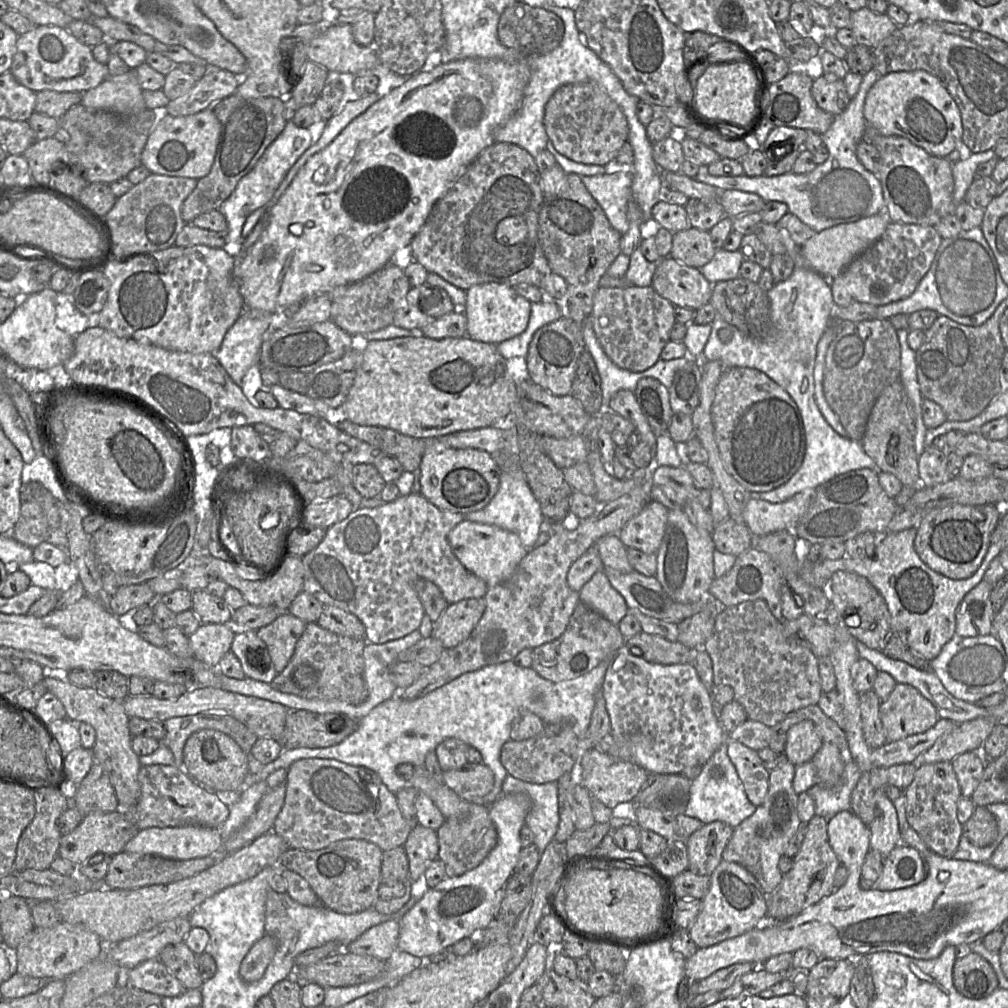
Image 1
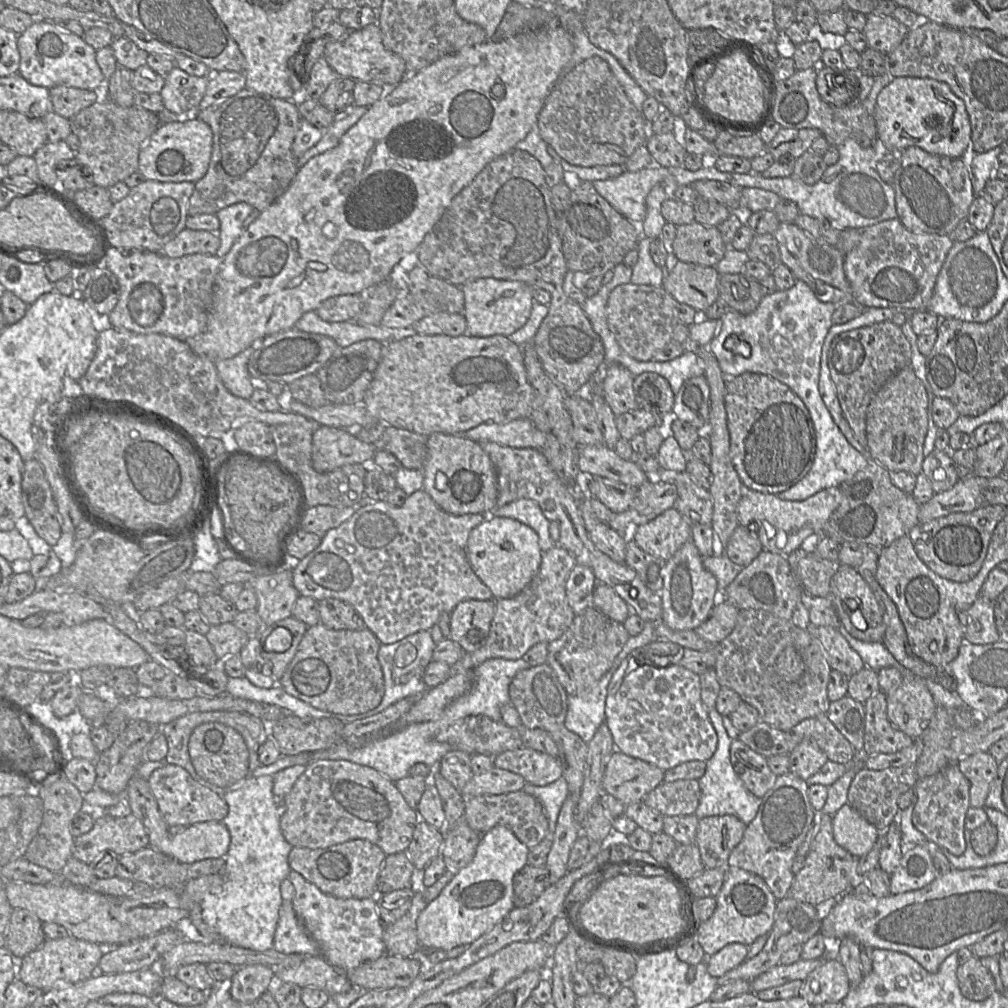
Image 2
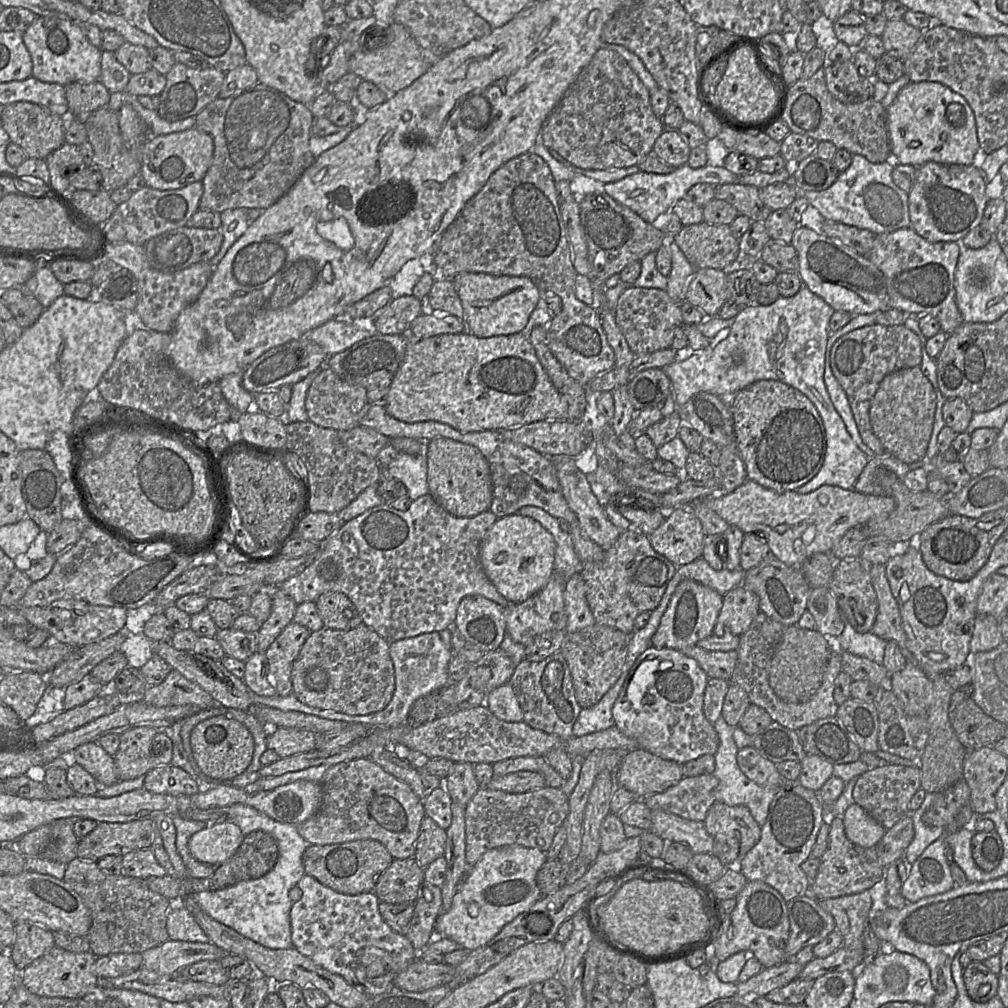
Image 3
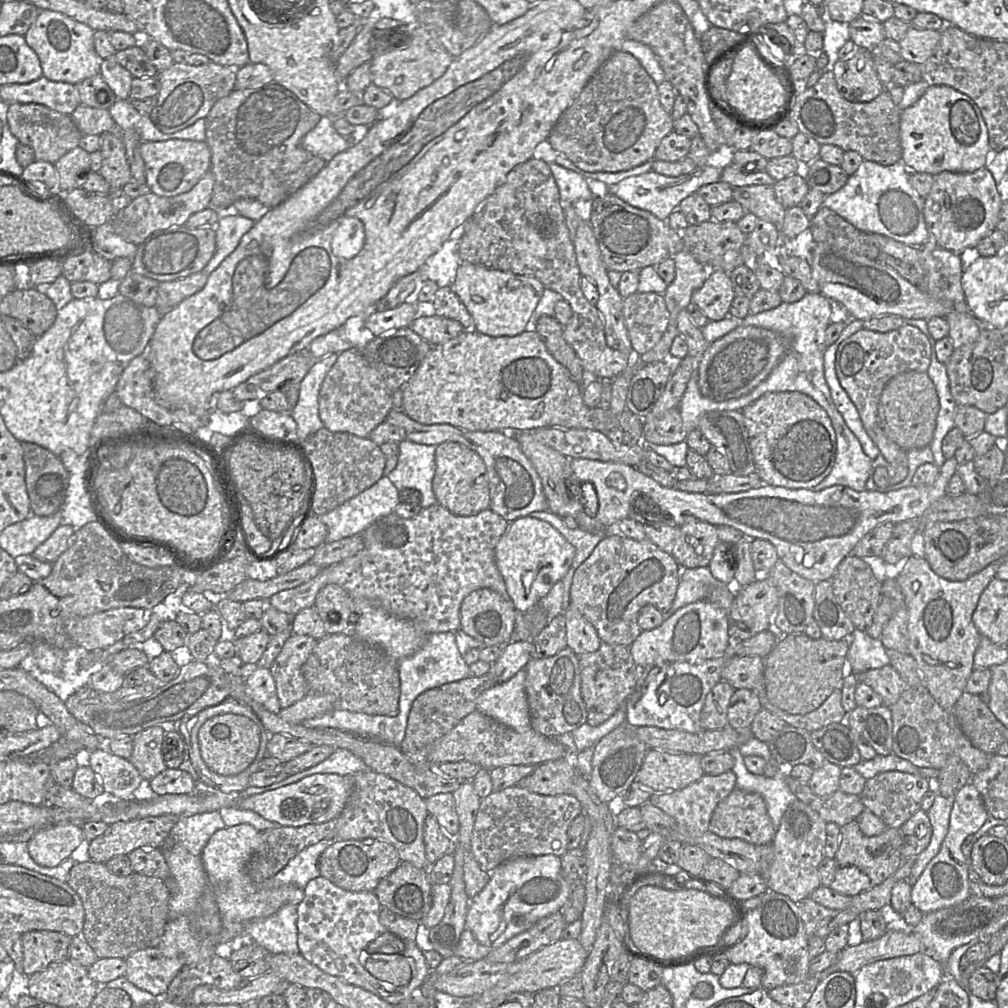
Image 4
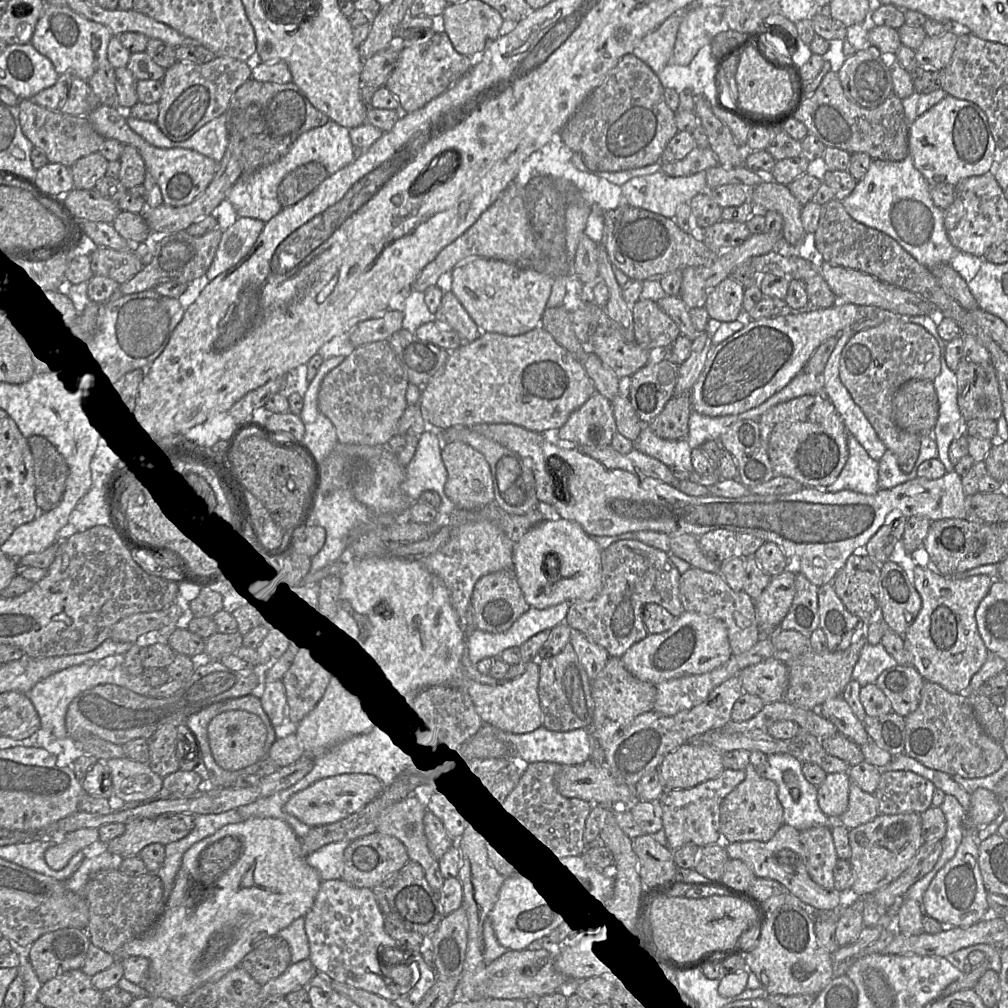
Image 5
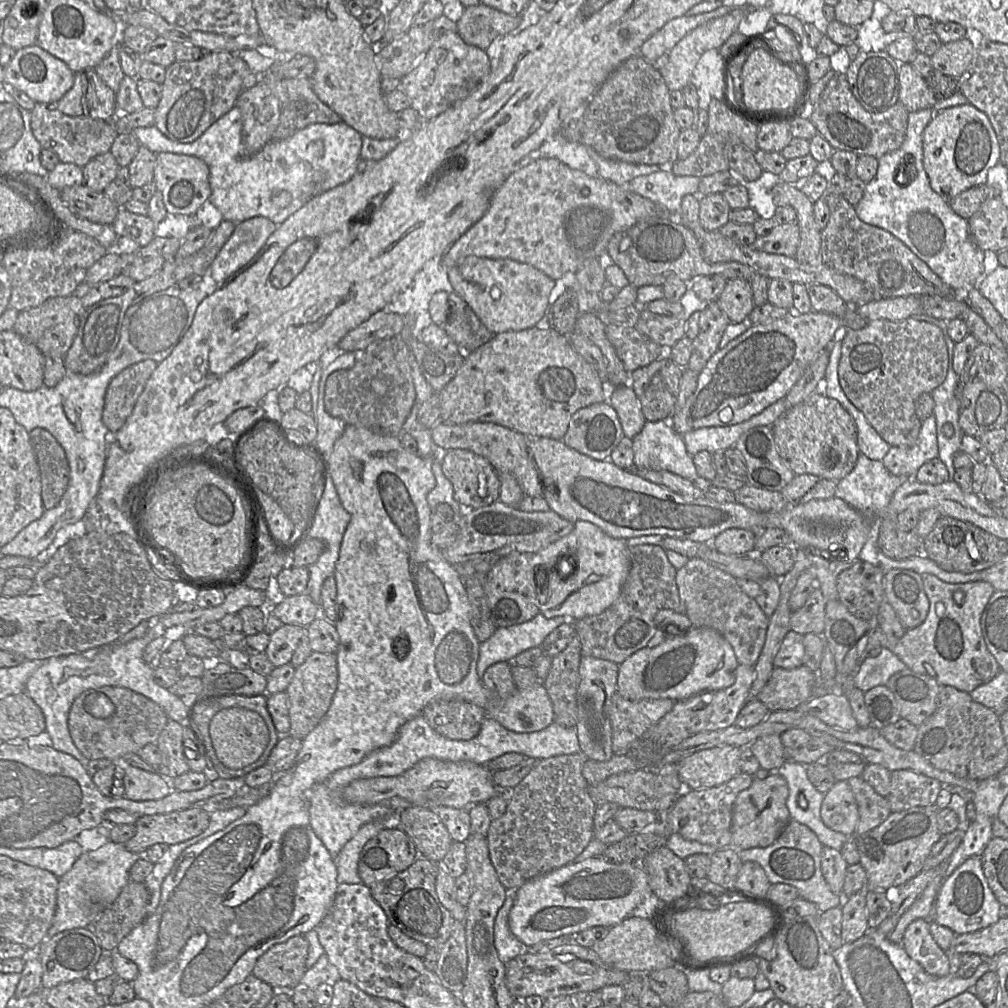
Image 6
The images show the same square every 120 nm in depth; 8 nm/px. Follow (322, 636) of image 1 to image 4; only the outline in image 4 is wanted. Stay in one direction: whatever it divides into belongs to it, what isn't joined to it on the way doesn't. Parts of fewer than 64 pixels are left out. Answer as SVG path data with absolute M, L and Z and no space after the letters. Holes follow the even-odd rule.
M352 633L327 634L317 640L301 672L309 693L333 695L335 709L395 716L400 697L398 662L382 648Z

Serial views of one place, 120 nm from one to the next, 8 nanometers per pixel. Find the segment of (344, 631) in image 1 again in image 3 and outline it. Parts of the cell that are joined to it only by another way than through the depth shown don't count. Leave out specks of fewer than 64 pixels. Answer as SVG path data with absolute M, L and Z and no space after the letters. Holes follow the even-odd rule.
M325 592L314 603L325 628L349 631L363 624L355 605L341 592Z

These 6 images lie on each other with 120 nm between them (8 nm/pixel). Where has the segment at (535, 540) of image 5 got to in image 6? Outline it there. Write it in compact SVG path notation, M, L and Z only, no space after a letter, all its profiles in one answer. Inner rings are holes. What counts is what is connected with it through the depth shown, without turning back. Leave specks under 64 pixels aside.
M576 521L569 534L532 553L531 570L532 567L536 567L534 579L540 613L546 618L563 616L576 621L602 613L618 598L630 569L630 547L626 539L613 538L593 523Z

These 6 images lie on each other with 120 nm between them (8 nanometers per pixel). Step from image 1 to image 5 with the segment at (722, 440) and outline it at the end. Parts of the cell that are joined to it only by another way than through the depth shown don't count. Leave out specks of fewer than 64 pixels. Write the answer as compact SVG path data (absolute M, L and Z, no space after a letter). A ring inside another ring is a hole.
M807 394L775 405L758 420L761 439L777 475L795 479L804 487L825 488L840 475L848 456L849 432L832 402L825 395Z

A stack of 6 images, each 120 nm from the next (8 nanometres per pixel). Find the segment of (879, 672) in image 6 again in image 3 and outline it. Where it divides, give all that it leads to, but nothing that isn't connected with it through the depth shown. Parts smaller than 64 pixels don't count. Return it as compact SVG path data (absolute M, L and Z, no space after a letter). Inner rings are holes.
M845 622L843 632L832 640L833 645L837 646L840 652L849 652L877 664L883 663L886 642L872 632L857 632L849 622Z

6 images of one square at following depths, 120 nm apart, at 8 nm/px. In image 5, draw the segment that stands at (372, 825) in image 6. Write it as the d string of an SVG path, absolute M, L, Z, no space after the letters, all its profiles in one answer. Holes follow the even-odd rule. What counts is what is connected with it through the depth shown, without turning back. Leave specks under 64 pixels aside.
M349 840L327 844L306 856L306 862L317 870L322 881L341 879L344 867L344 851Z

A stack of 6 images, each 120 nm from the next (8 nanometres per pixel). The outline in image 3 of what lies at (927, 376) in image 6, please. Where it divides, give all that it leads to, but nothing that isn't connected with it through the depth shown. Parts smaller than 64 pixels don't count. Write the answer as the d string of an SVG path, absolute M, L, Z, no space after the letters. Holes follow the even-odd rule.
M904 325L865 326L839 338L833 345L830 366L834 377L845 392L863 442L877 456L888 454L874 434L870 422L871 401L883 379L898 370L920 366L922 347L915 332Z

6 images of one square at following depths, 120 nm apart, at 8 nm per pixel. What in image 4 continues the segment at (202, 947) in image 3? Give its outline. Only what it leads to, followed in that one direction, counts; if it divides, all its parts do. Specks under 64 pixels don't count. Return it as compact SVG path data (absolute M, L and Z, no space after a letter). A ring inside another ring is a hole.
M157 947L145 948L126 958L125 977L136 987L161 998L166 996L171 982L183 967L180 959L164 956Z

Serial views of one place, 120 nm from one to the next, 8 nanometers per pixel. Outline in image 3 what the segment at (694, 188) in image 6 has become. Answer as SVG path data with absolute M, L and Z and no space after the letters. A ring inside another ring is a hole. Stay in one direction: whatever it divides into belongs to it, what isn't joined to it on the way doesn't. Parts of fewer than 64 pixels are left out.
M684 164L667 174L639 171L628 175L618 181L604 184L605 192L619 203L629 207L646 222L652 223L661 213L671 210L671 207L679 199L683 198L687 191L697 183L709 183L714 186L722 184L739 183L739 176L727 170L724 166L711 166L692 168Z

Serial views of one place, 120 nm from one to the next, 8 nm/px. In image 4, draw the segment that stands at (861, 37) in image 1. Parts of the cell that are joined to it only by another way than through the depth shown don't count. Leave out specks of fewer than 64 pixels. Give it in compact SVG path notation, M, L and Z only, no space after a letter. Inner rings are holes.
M910 27L899 41L903 60L922 64L935 52L941 38L940 30L915 29Z

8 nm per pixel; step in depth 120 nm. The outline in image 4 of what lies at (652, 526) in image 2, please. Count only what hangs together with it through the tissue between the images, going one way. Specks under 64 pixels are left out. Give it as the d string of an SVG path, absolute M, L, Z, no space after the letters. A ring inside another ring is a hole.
M686 516L670 554L681 567L708 566L719 543L716 526Z

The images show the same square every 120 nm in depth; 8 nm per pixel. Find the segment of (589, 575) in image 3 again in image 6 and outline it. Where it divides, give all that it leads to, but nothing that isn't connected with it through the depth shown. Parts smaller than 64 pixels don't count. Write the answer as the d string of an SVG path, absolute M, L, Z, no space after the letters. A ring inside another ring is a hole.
M642 544L630 547L630 569L622 585L618 598L602 613L572 621L575 636L580 640L582 656L592 656L621 664L632 654L645 647L655 647L666 639L655 625L654 618L661 609L670 609L677 613L685 613L676 582L677 569L669 561L666 550L660 545Z

